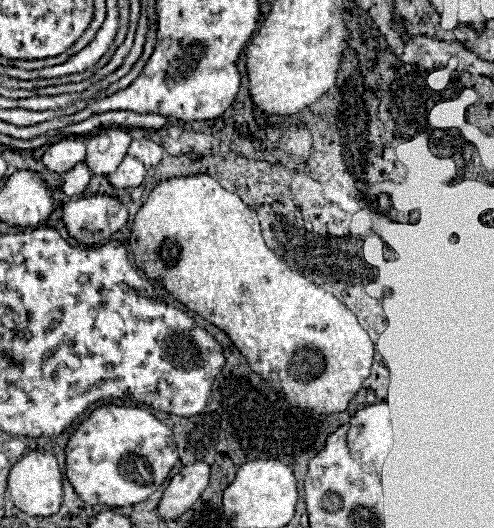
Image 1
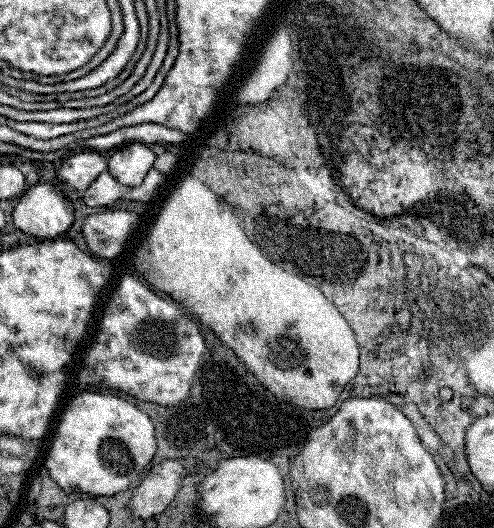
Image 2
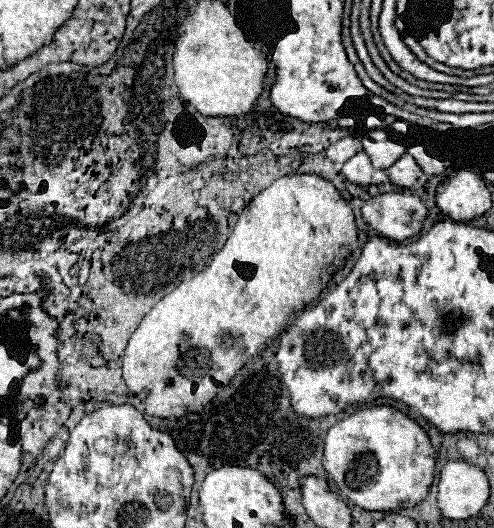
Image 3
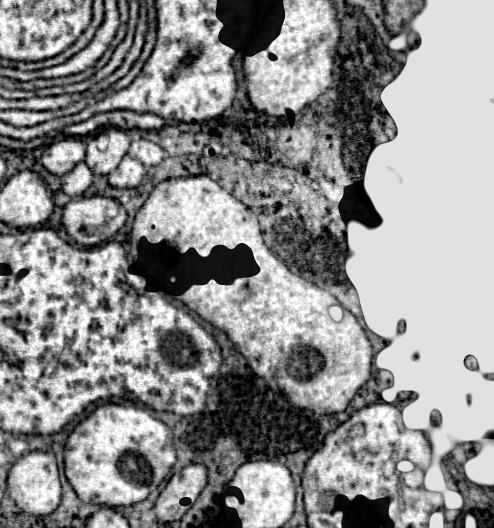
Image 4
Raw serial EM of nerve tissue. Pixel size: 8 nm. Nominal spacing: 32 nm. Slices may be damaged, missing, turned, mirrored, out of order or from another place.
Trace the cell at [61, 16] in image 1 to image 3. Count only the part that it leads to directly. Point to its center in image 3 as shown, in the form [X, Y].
[473, 18]

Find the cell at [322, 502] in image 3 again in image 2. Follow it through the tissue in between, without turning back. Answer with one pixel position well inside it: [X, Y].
[152, 498]

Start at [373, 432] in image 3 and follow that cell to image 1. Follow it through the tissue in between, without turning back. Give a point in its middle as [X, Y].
[120, 456]

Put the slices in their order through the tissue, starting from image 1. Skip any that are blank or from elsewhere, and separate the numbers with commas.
1, 4, 2, 3

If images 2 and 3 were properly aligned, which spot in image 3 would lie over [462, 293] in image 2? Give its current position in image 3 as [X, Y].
[22, 302]

